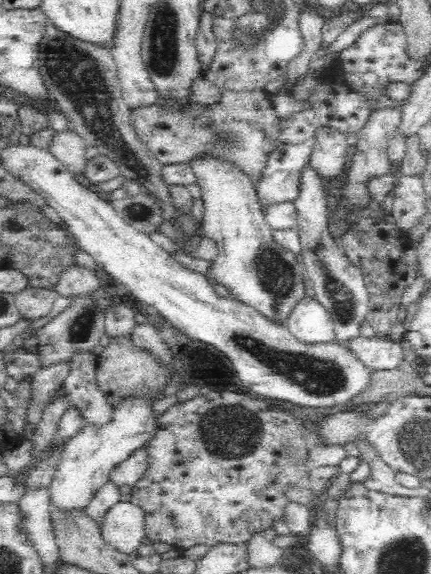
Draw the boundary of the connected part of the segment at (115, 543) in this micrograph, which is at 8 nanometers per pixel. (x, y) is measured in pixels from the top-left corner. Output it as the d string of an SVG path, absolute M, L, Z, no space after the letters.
M118 501L108 508L99 526L104 541L127 555L147 539L144 509L130 501Z

